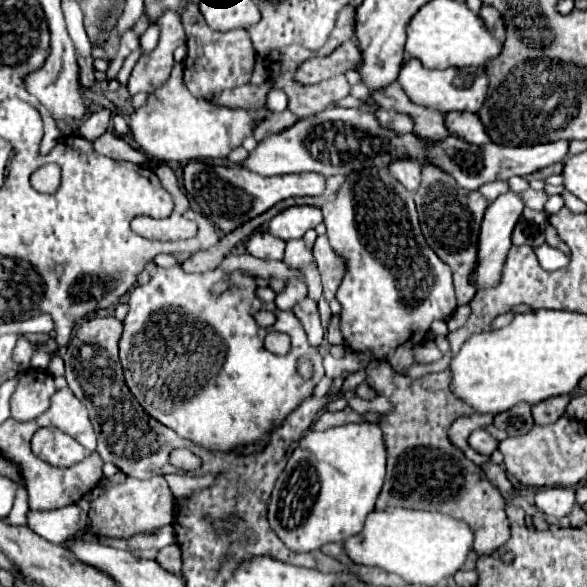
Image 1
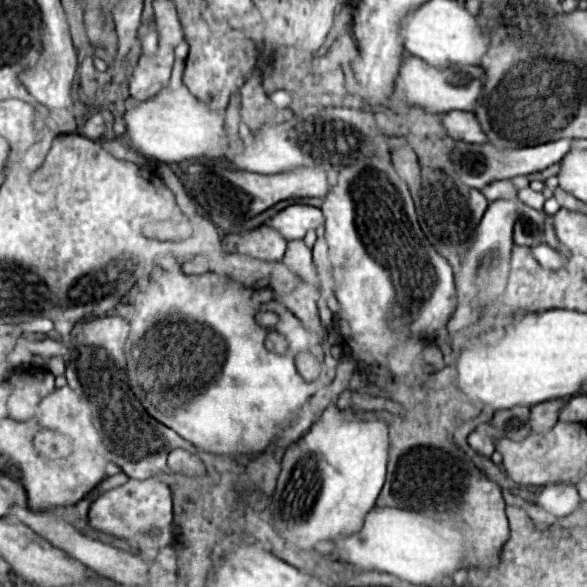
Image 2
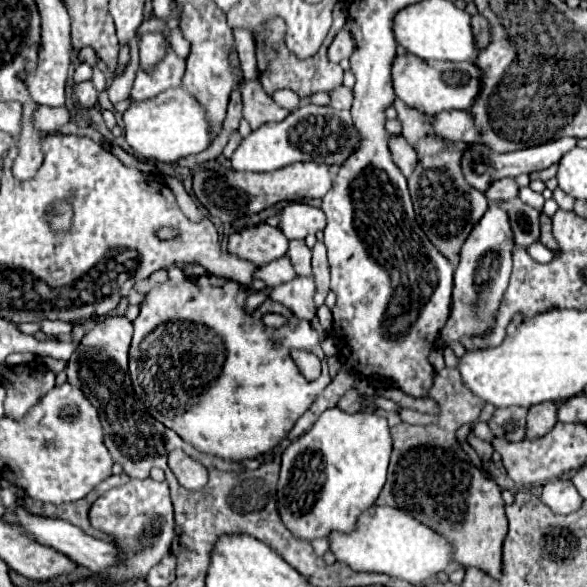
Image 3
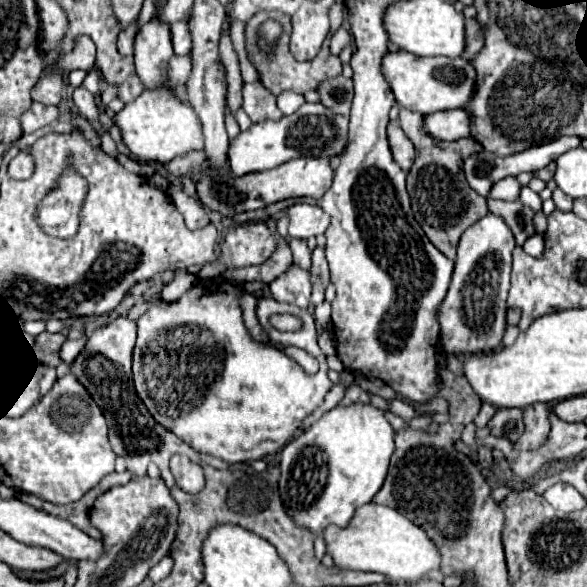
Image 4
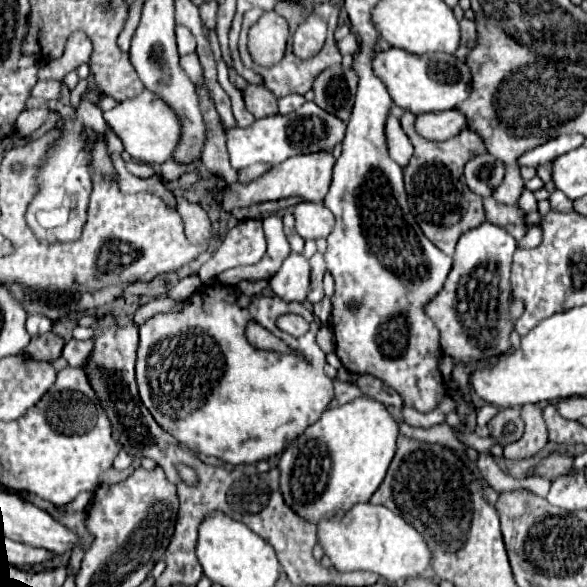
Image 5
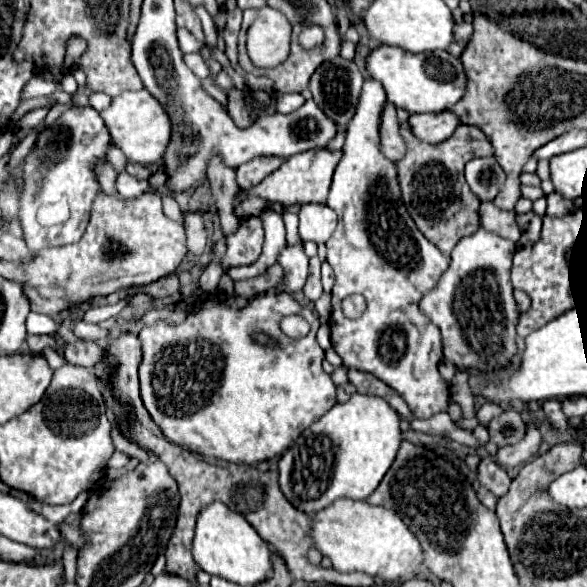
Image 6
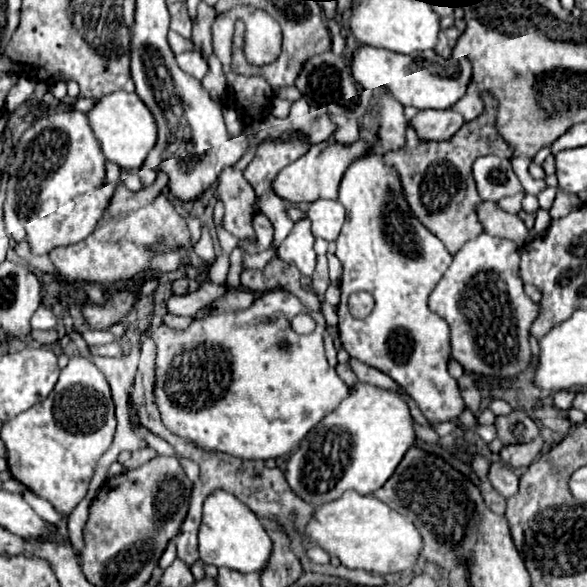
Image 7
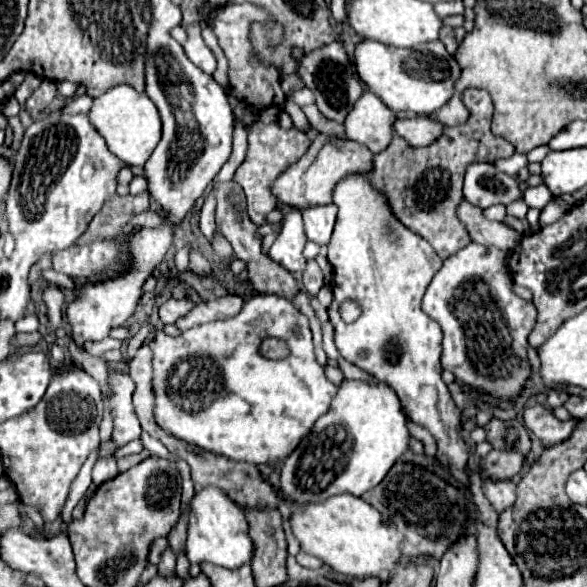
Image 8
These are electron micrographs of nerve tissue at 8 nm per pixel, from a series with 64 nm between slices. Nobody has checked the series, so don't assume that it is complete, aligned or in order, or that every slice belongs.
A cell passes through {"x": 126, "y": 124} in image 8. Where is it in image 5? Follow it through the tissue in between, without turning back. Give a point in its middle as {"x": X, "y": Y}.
{"x": 150, "y": 130}

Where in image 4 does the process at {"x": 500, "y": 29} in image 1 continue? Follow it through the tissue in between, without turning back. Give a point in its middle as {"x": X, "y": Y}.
{"x": 475, "y": 38}

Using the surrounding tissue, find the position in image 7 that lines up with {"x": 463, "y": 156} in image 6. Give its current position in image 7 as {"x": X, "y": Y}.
{"x": 471, "y": 153}

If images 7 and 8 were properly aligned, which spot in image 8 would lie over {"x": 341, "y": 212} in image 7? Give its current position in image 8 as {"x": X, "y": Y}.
{"x": 333, "y": 215}

